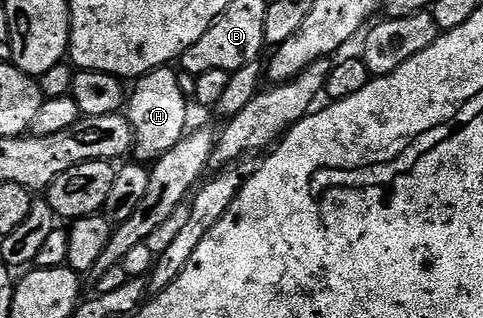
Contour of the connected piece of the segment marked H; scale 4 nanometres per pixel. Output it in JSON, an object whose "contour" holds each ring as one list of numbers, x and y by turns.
{"contour":[[163,67,153,69,133,82,132,92,128,97,128,104,124,109,124,116,130,122,130,129,134,132,133,156,139,162,153,163,163,157,187,132,186,105,188,99,180,91,177,82,177,72,173,68]]}

